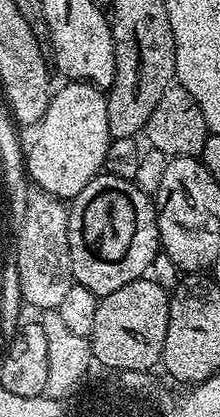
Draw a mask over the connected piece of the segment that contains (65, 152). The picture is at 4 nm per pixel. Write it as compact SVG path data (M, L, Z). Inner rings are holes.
M67 82L59 93L52 95L47 101L47 112L37 125L39 133L35 136L35 145L31 148L31 156L26 157L25 168L30 179L39 183L38 187L51 196L73 198L90 180L100 175L103 159L107 153L109 137L107 135L107 98L100 89L86 82Z

